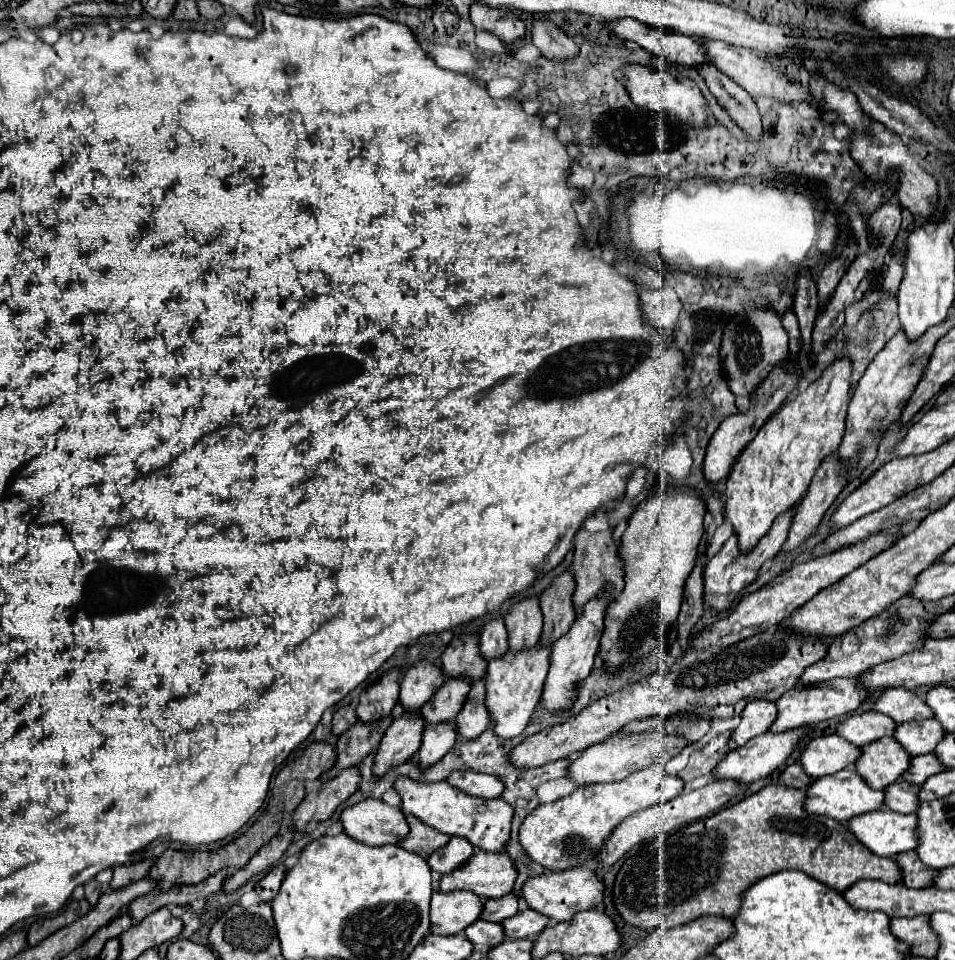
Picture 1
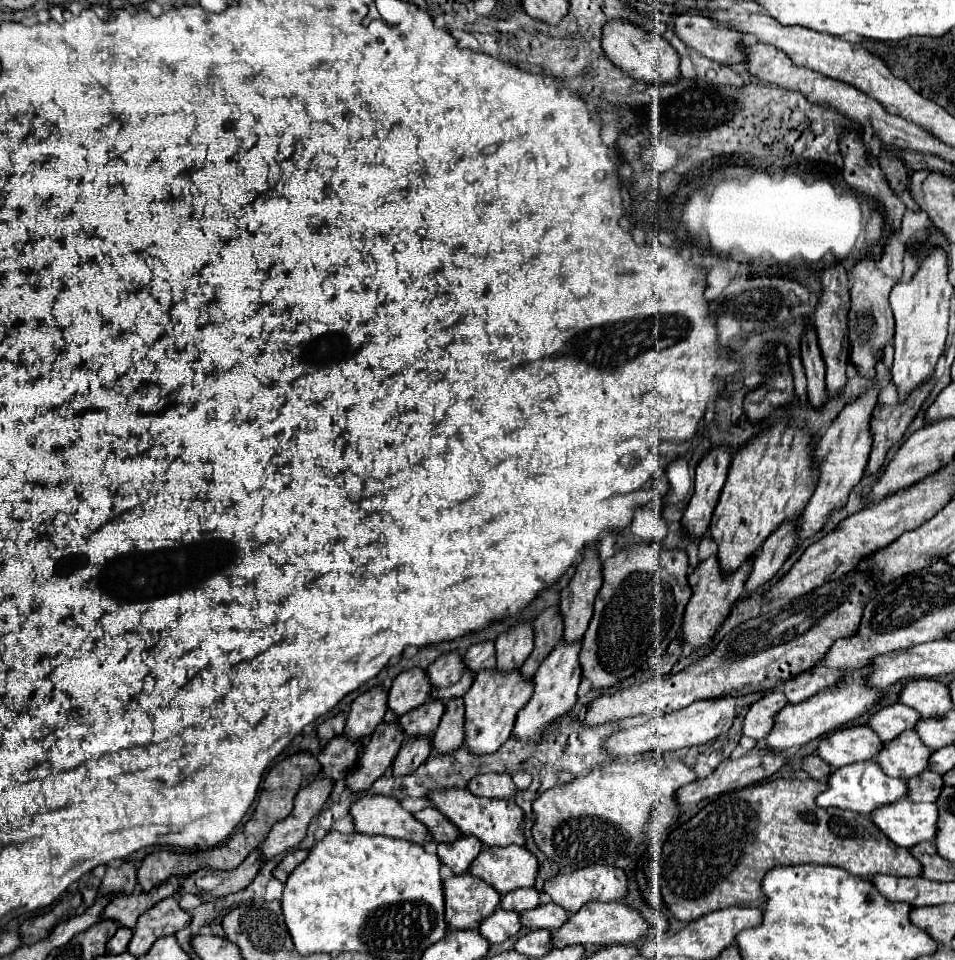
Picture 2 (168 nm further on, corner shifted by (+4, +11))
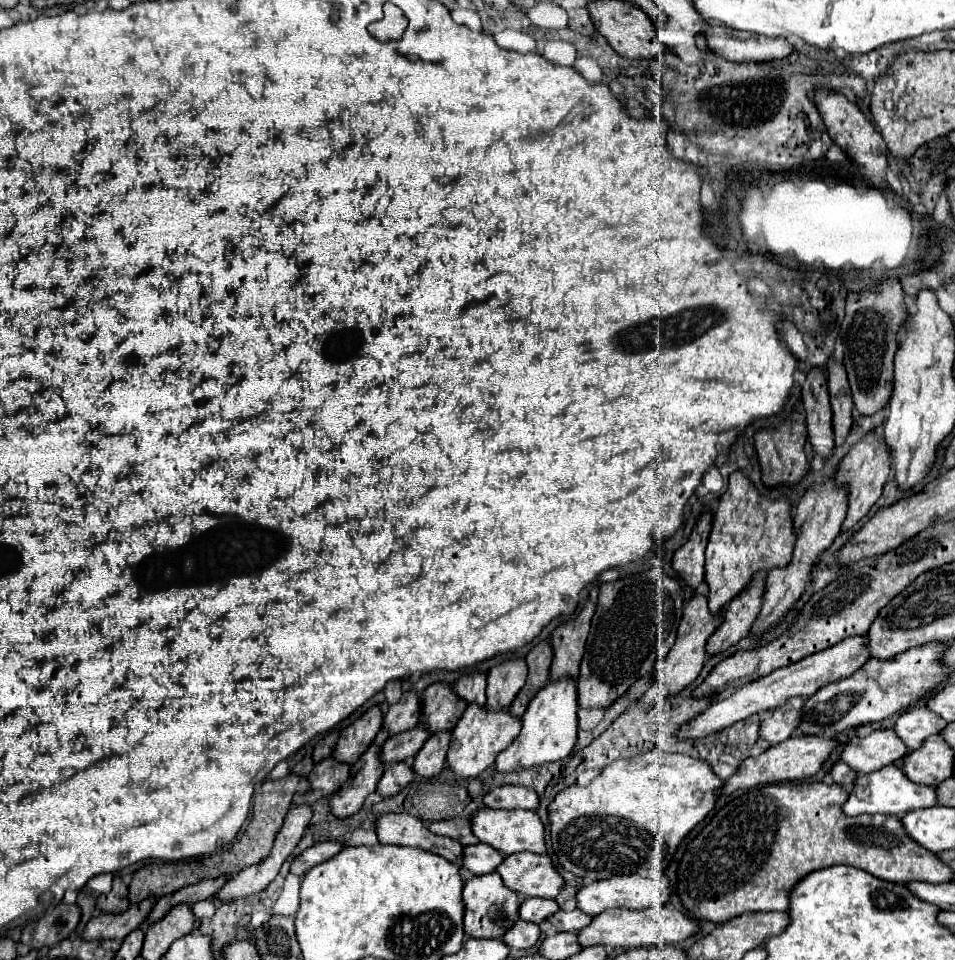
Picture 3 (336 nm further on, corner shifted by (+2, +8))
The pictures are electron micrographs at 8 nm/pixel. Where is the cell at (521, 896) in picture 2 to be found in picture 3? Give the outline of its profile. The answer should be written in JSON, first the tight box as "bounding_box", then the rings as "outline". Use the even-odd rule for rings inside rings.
{"bounding_box":[521,898,559,924],"outline":[[[527,898],[521,904],[521,920],[525,922],[533,922],[533,924],[541,924],[545,922],[549,916],[553,916],[553,912],[559,910],[559,904],[555,900],[547,900],[547,898]]]}

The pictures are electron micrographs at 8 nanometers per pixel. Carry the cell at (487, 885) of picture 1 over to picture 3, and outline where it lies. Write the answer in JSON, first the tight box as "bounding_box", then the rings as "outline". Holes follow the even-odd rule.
{"bounding_box":[497,852,565,898],"outline":[[[517,852],[497,866],[507,888],[525,898],[557,898],[565,880],[547,854]]]}

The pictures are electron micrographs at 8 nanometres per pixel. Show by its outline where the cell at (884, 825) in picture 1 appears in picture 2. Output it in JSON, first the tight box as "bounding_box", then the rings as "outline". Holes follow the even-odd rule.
{"bounding_box":[871,801,937,847],"outline":[[[895,801],[895,805],[883,805],[871,813],[871,823],[883,831],[899,847],[913,847],[921,841],[933,841],[937,833],[937,805],[935,803],[913,803],[913,801]]]}

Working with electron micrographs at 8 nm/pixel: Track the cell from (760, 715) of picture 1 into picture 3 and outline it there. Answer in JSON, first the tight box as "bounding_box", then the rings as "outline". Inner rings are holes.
{"bounding_box":[759,698,803,744],"outline":[[[793,698],[789,706],[773,710],[761,722],[759,736],[771,744],[779,744],[779,742],[791,738],[801,720],[801,708],[803,708],[803,700]]]}

